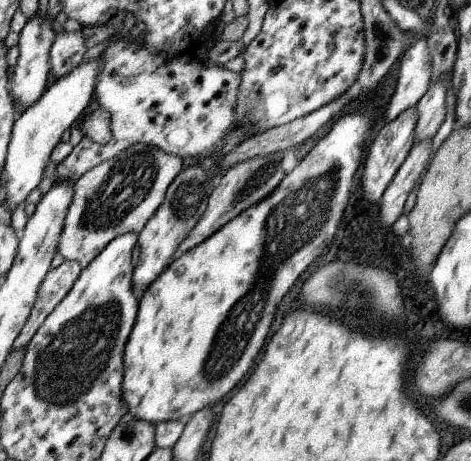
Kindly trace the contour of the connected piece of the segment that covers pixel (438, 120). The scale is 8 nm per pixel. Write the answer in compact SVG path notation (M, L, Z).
M435 82L428 87L426 94L416 104L416 130L414 130L414 143L432 140L446 116L446 82Z

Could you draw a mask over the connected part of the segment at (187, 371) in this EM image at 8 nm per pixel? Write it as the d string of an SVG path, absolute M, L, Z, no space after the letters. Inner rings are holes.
M370 100L367 103L362 103L358 110L338 118L334 122L332 130L322 138L322 142L318 142L318 146L314 146L314 150L310 150L310 154L306 154L306 158L294 168L292 173L286 174L285 180L270 194L270 198L265 198L257 205L250 206L244 213L240 213L236 218L233 218L224 228L218 230L217 233L214 233L212 237L207 238L196 248L188 250L182 256L176 256L165 272L145 290L140 300L137 325L133 326L132 336L129 337L128 344L125 346L124 398L130 404L130 414L134 416L134 419L154 422L155 425L160 422L180 420L182 416L190 416L190 414L196 414L206 407L211 407L212 402L222 398L222 392L226 396L236 386L236 382L244 380L244 376L254 366L254 360L260 354L264 342L266 342L270 324L274 320L276 306L280 304L284 294L292 288L292 284L298 280L298 276L322 254L322 250L328 246L328 242L336 234L336 228L338 228L338 222L342 218L344 206L346 206L348 198L352 198L350 192L352 192L352 186L354 186L354 176L356 176L356 172L360 172L358 168L362 164L368 134L374 126L374 114L376 114L376 110L374 110L374 105Z

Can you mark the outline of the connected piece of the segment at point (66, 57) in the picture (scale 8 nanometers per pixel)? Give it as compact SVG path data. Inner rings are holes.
M58 27L50 49L51 79L60 80L72 74L79 67L88 49L82 31L66 32Z

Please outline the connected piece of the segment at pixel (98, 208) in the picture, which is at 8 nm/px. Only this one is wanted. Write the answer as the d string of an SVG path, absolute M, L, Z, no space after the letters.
M134 144L112 160L101 162L73 184L74 198L68 206L57 252L66 261L76 261L85 268L92 264L106 245L123 234L138 234L160 208L169 186L182 170L179 156L166 154L155 146Z

